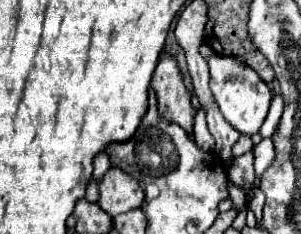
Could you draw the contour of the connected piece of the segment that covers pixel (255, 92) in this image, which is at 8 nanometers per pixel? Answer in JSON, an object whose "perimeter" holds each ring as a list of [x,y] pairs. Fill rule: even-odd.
{"perimeter":[[[213,55],[209,59],[209,73],[211,73],[209,87],[225,121],[239,133],[247,133],[247,135],[259,133],[269,111],[269,101],[271,101],[269,87],[259,79],[259,75],[253,69],[243,67],[235,59],[223,55]]]}

